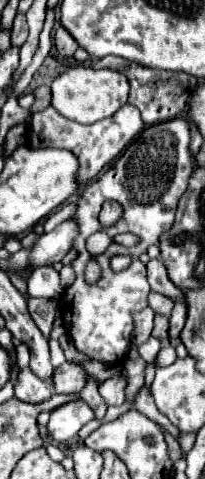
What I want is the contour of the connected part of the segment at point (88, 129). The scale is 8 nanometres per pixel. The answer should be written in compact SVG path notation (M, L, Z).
M125 105L125 107L121 107L121 111L117 111L117 115L111 115L109 119L103 119L101 123L93 123L93 125L73 123L69 119L63 119L53 107L47 107L45 111L39 111L33 115L27 137L29 137L31 149L37 149L41 145L41 147L63 147L63 149L69 149L71 153L75 153L79 159L77 181L87 183L87 181L95 179L99 175L99 171L107 163L111 163L133 141L133 137L139 135L143 129L145 129L145 125L141 121L141 115L139 115L137 107L133 107L133 105Z

